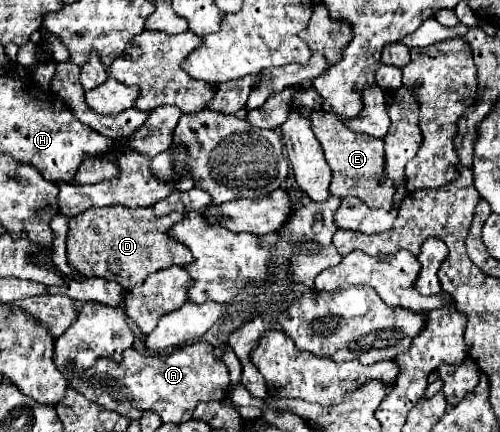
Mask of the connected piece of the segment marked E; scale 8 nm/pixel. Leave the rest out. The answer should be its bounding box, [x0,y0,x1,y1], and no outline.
[311,109,393,209]

